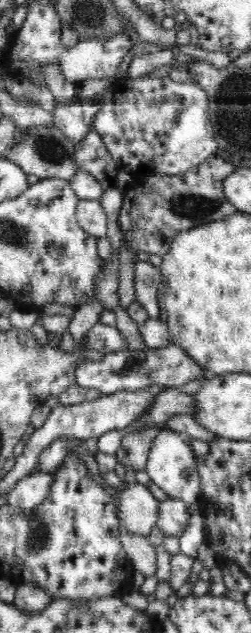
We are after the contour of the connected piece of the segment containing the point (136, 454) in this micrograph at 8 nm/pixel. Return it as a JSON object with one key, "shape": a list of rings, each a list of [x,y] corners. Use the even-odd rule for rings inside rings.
{"shape":[[[149,428],[135,434],[126,434],[116,451],[116,460],[128,471],[143,470],[149,467],[149,454],[153,439],[161,429]]]}

